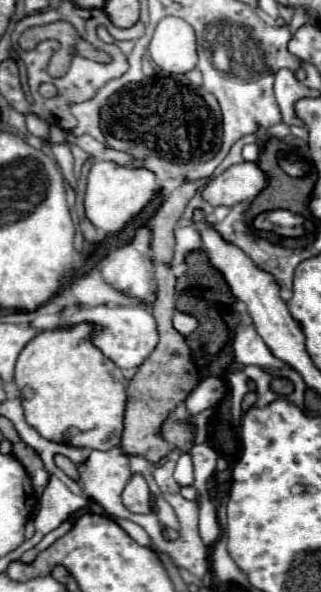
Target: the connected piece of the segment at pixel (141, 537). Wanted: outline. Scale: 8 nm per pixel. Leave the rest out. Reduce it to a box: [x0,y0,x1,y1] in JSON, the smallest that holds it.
[113,518,153,546]

